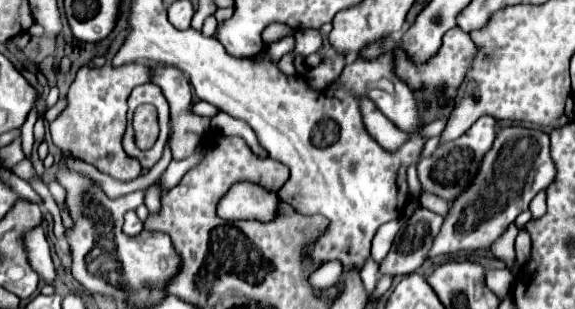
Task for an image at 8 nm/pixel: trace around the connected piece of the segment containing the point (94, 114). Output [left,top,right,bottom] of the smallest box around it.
[50,63,150,181]

